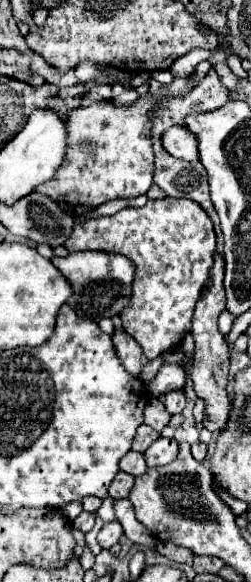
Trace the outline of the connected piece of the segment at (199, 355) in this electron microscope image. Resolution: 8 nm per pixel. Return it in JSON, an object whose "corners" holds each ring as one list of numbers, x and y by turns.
{"corners":[[220,252,214,254,214,264,210,270,210,278,204,286,204,292,196,304,196,312,192,316,192,336,196,340,196,350,194,350,194,364,190,370,190,378,194,382,194,392,198,398,206,400,206,420,203,426,210,430,212,434,220,434,230,418,232,410,232,398,226,394,226,384,228,384,228,366,230,366,230,352,228,344,224,342,222,334,218,334,218,314,226,306,226,294,224,294,224,258]]}

